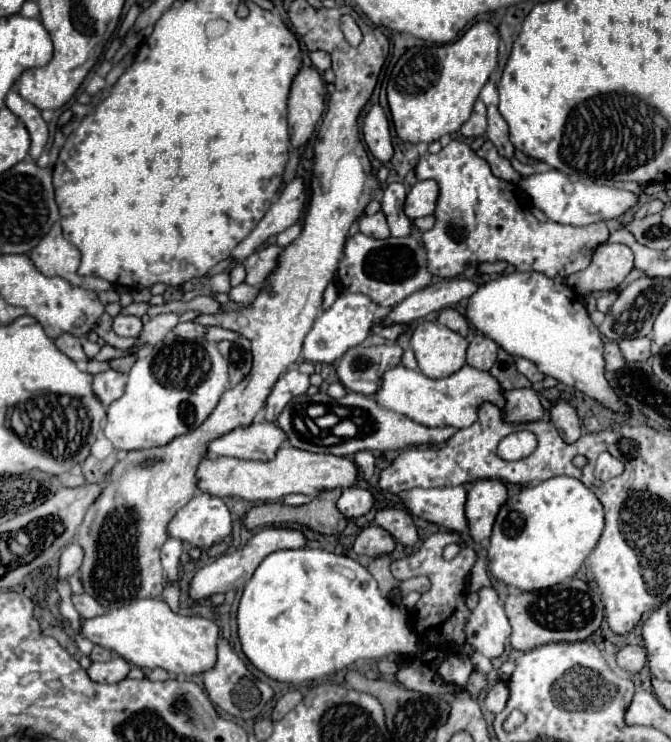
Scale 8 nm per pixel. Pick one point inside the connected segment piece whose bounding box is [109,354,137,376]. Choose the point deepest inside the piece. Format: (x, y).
(123, 365)

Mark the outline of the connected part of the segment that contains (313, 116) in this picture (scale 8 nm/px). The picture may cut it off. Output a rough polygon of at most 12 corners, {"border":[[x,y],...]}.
{"border":[[301,68],[289,94],[289,134],[305,144],[323,114],[325,82]]}

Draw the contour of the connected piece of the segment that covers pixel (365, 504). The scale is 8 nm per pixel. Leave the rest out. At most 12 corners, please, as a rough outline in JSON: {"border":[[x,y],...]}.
{"border":[[347,488],[337,508],[347,518],[365,516],[373,496],[365,488]]}

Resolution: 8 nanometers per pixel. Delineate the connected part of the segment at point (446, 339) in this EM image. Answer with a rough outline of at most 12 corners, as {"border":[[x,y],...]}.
{"border":[[421,322],[411,348],[419,370],[445,378],[465,366],[467,340]]}

